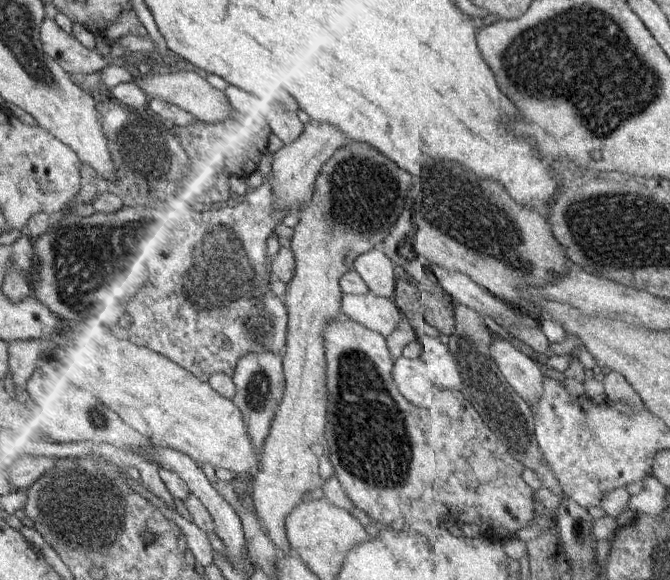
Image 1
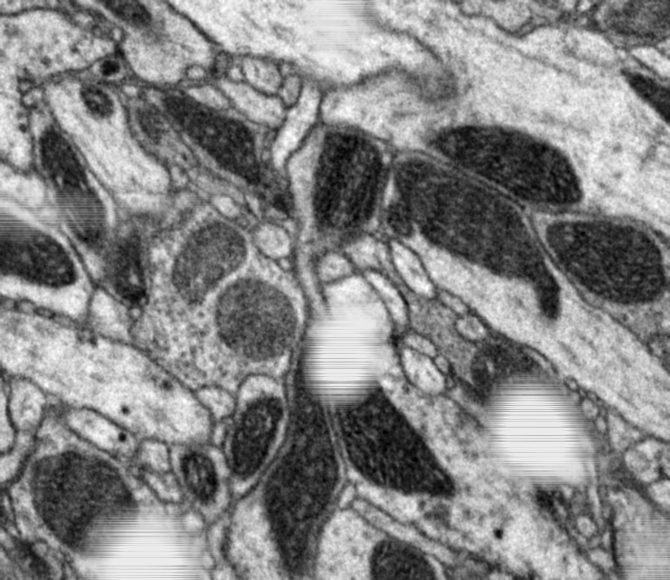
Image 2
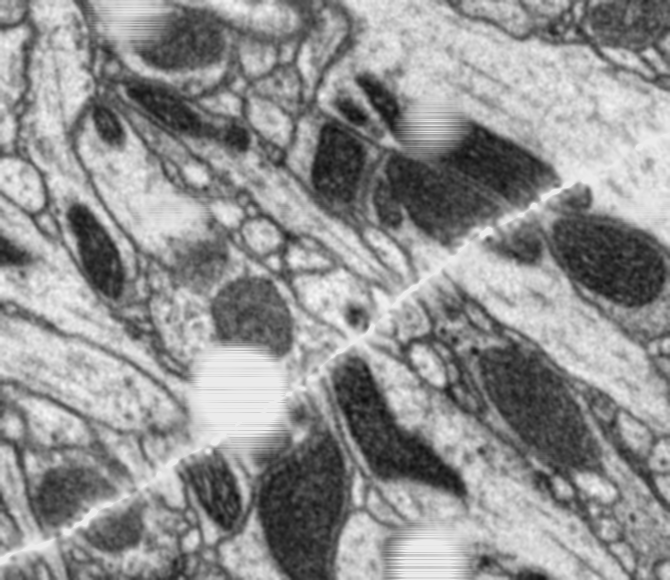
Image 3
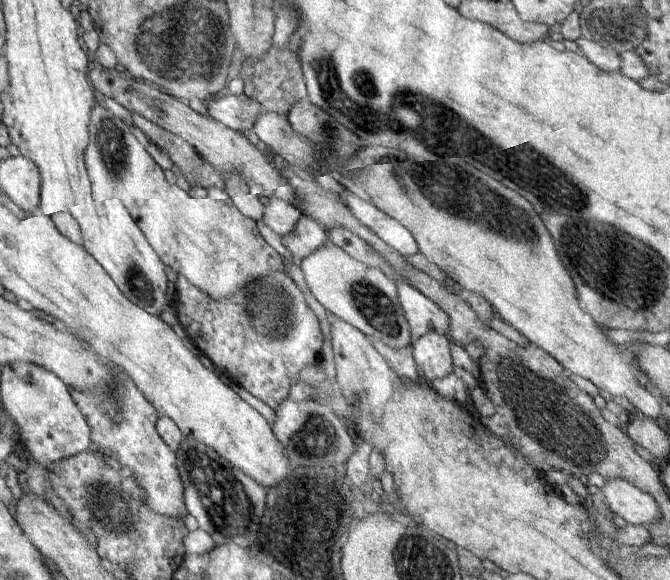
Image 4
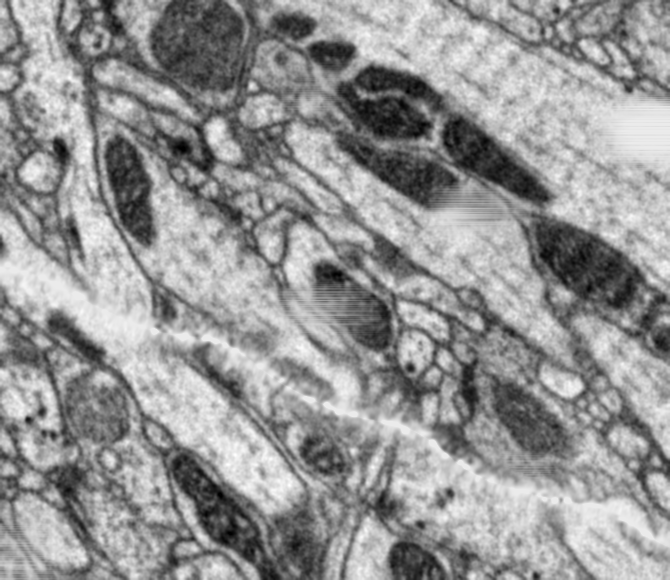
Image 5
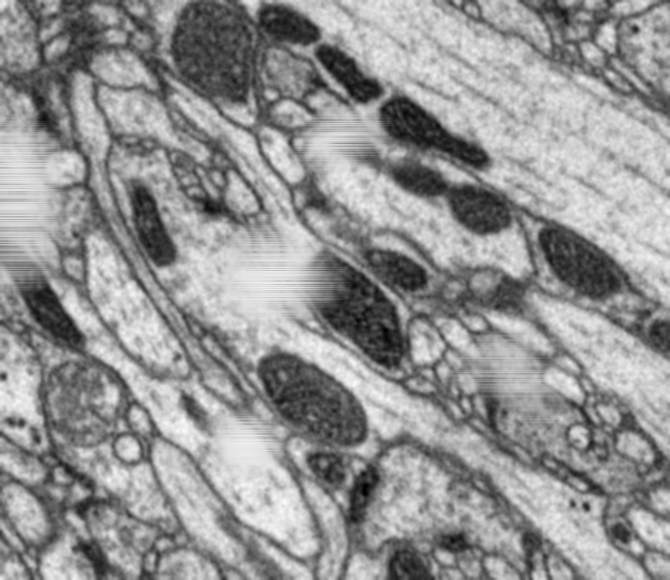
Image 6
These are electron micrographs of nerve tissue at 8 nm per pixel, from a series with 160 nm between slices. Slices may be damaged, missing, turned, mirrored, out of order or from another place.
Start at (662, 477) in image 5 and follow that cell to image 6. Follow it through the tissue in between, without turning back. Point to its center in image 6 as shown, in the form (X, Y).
(661, 500)

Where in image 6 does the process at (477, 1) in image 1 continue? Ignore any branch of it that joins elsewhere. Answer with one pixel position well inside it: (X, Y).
(499, 6)

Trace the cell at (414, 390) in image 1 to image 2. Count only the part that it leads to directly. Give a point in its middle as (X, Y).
(422, 372)

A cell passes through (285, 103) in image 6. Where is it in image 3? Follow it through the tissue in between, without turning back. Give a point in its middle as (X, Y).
(226, 105)

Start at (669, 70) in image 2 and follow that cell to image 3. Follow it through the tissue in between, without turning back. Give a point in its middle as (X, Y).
(623, 58)

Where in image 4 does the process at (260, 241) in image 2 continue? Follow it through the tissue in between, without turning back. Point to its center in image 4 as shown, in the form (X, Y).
(280, 216)

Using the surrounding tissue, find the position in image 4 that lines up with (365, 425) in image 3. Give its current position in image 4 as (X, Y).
(372, 426)

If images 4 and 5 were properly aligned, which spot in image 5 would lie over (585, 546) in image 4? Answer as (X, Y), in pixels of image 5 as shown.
(580, 552)

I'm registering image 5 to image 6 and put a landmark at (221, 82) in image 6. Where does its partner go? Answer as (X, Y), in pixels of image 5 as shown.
(213, 79)

